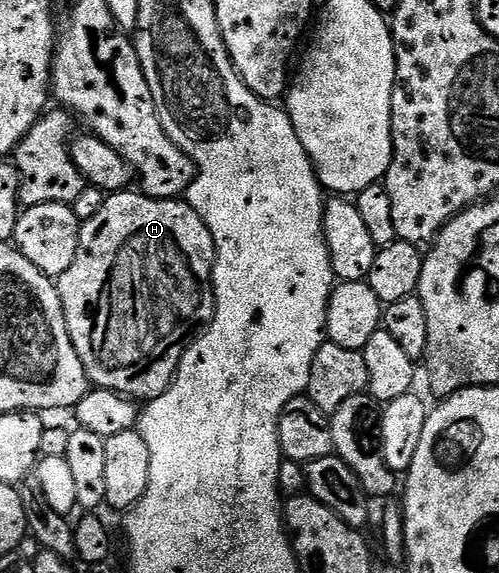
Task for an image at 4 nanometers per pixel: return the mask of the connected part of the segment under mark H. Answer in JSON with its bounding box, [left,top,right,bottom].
[58,190,216,402]

